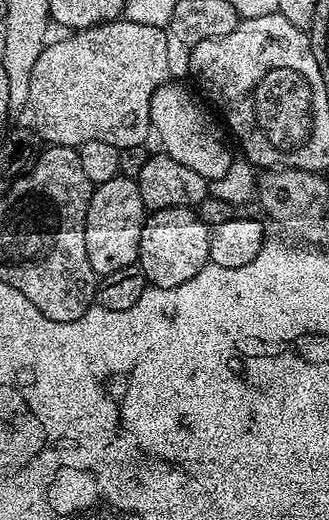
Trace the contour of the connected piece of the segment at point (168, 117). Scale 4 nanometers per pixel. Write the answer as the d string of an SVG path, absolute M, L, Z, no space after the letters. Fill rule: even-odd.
M171 84L162 85L151 100L151 127L154 136L159 136L159 141L163 144L160 145L162 152L177 159L177 163L197 171L197 175L201 175L209 183L221 179L221 175L229 171L233 154L227 146L228 138L220 122L215 122L181 86Z

